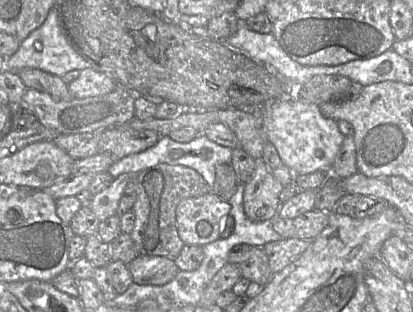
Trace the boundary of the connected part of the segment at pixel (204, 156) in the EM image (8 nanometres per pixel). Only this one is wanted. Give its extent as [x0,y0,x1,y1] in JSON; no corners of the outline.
[108,134,231,189]

